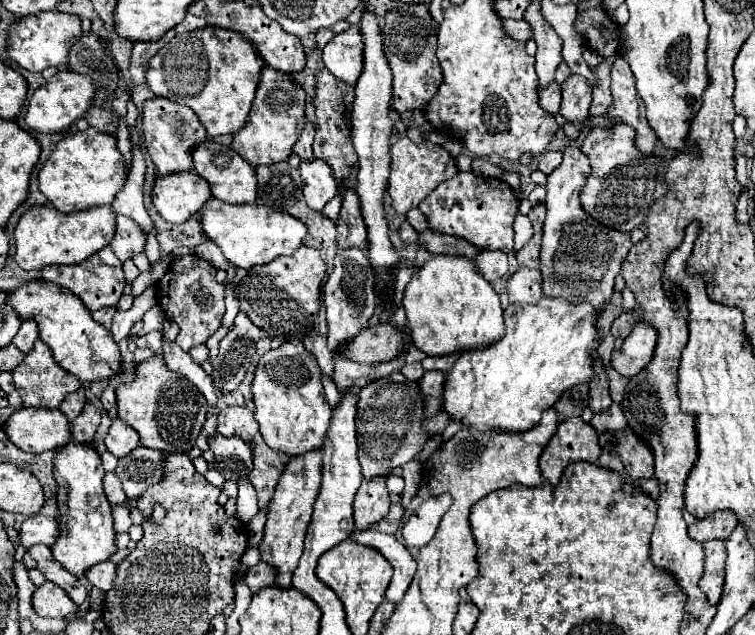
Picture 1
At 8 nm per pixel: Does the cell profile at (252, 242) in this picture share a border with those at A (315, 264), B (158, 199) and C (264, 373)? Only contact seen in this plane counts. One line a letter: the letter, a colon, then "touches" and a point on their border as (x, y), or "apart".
A: touches (276, 258)
B: touches (202, 205)
C: apart

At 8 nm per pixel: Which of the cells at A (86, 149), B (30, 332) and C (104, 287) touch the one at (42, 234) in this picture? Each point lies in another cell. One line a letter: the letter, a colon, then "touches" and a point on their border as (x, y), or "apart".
A: touches (76, 211)
B: apart
C: touches (70, 264)

